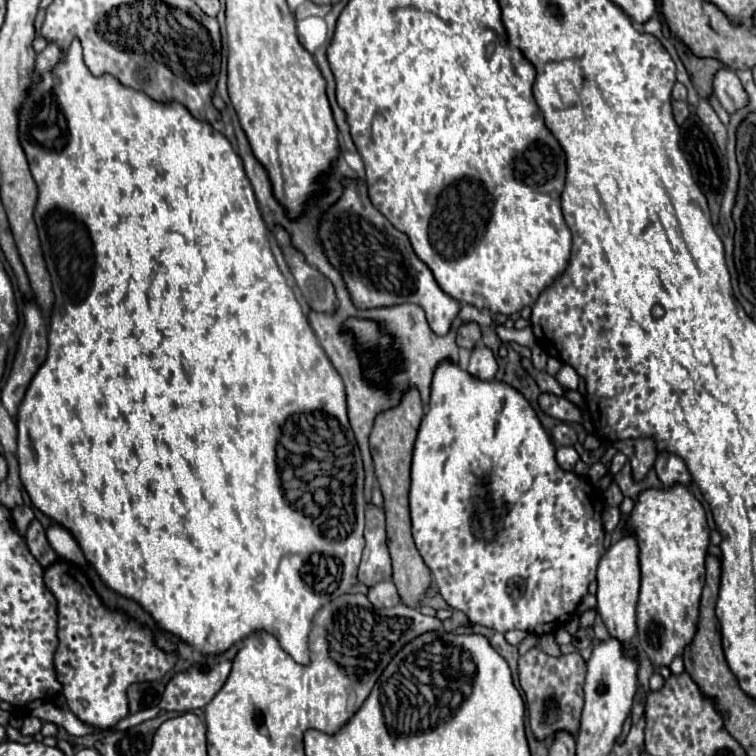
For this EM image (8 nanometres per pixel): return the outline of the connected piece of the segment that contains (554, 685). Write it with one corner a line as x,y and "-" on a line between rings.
534,649
518,659
518,679
526,695
530,729
534,739
546,743
546,747
550,747
558,731
570,731
570,735
574,737
578,735
580,713
584,705
584,693
582,693
584,675
586,675
586,663
580,657
580,653
550,657
544,651

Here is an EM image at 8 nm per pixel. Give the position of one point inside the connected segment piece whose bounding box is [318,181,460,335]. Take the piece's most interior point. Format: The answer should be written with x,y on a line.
379,267

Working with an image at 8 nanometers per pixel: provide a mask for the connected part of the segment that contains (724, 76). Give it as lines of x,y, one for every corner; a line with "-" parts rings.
718,71
714,77
714,95
718,97
718,101
722,103
722,107
734,115
738,109
748,105
748,95
740,83
740,79
736,77
734,71

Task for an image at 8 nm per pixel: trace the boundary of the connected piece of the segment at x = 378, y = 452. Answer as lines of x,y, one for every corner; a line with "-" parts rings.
412,389
396,409
390,409
376,417
372,435
370,435
370,451
374,459
376,479
380,491
384,495
384,511
386,511
386,529
388,529
388,549
394,567
394,583
398,587
400,599
408,607
422,605
426,591
432,585
432,575
424,565
412,533
410,533
410,509
408,509
408,491
410,491
410,465
412,465
412,451
414,439
418,435
418,427
424,417
424,407
416,389

